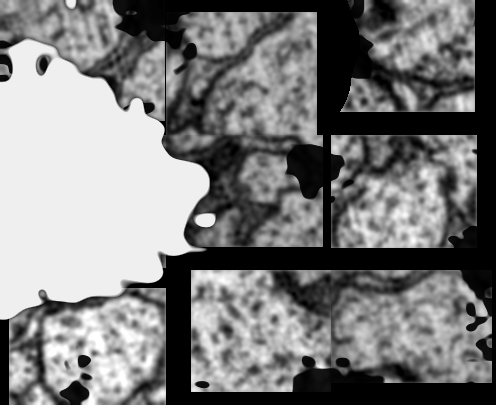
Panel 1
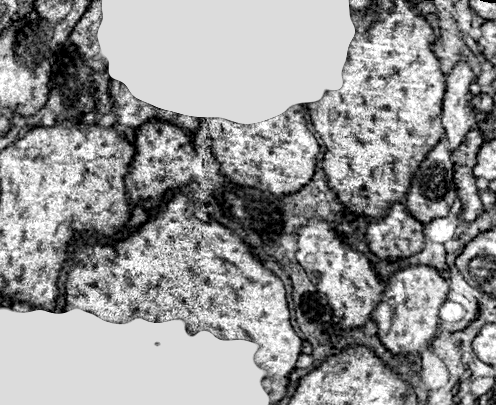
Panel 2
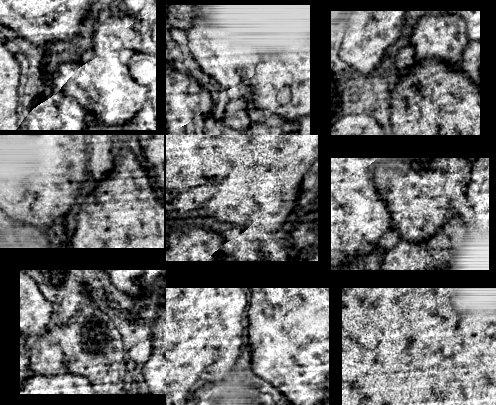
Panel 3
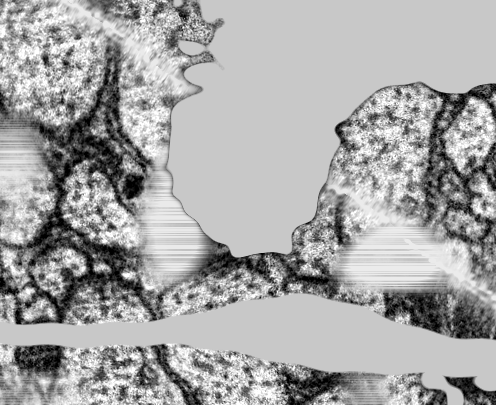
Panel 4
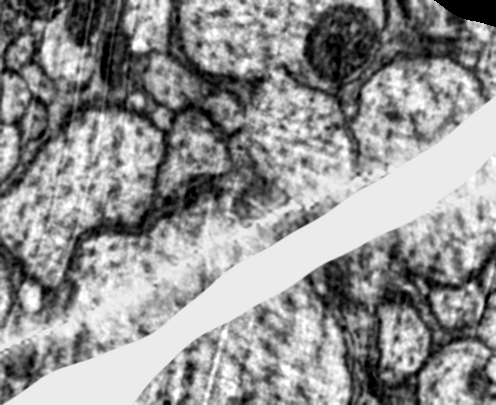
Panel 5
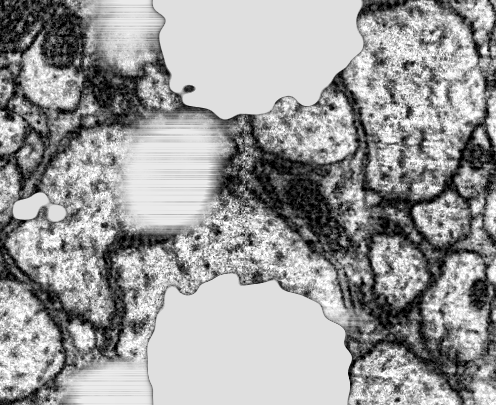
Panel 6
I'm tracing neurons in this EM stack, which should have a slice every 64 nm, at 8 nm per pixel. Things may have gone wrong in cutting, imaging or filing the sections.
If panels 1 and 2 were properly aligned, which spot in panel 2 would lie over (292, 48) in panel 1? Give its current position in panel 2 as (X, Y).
(334, 95)

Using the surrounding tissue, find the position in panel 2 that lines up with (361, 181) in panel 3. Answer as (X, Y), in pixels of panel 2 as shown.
(114, 201)

